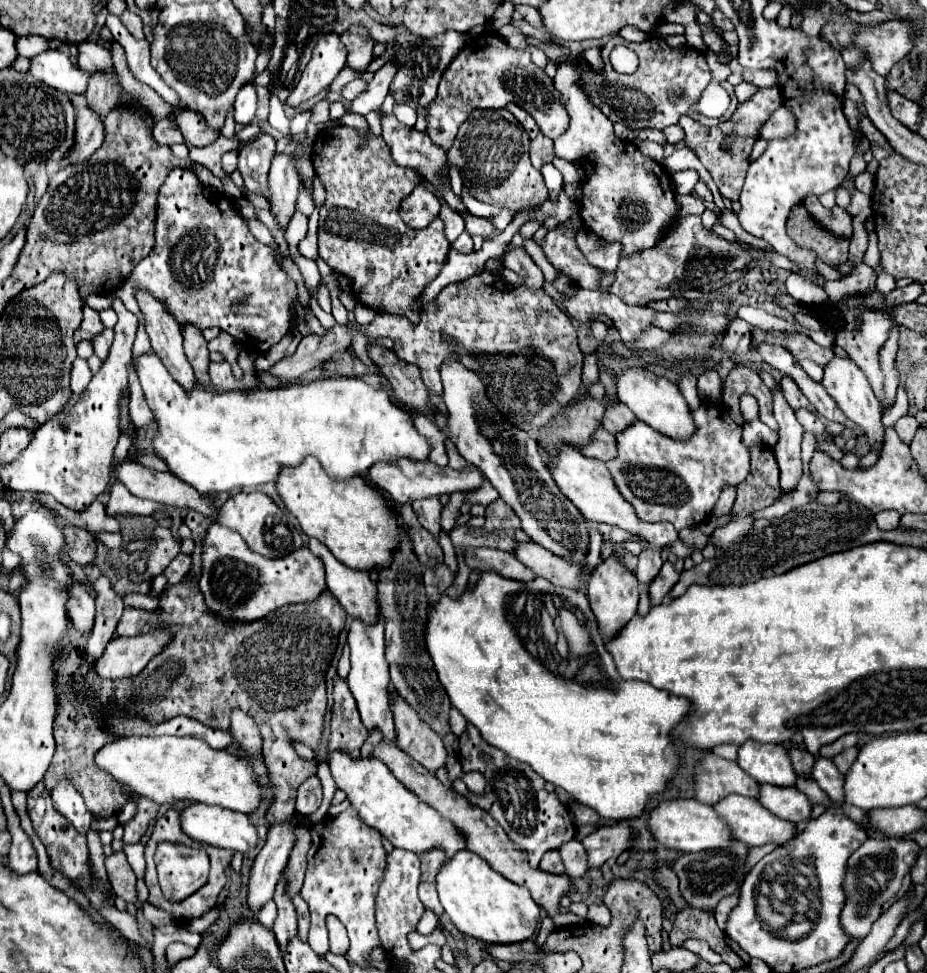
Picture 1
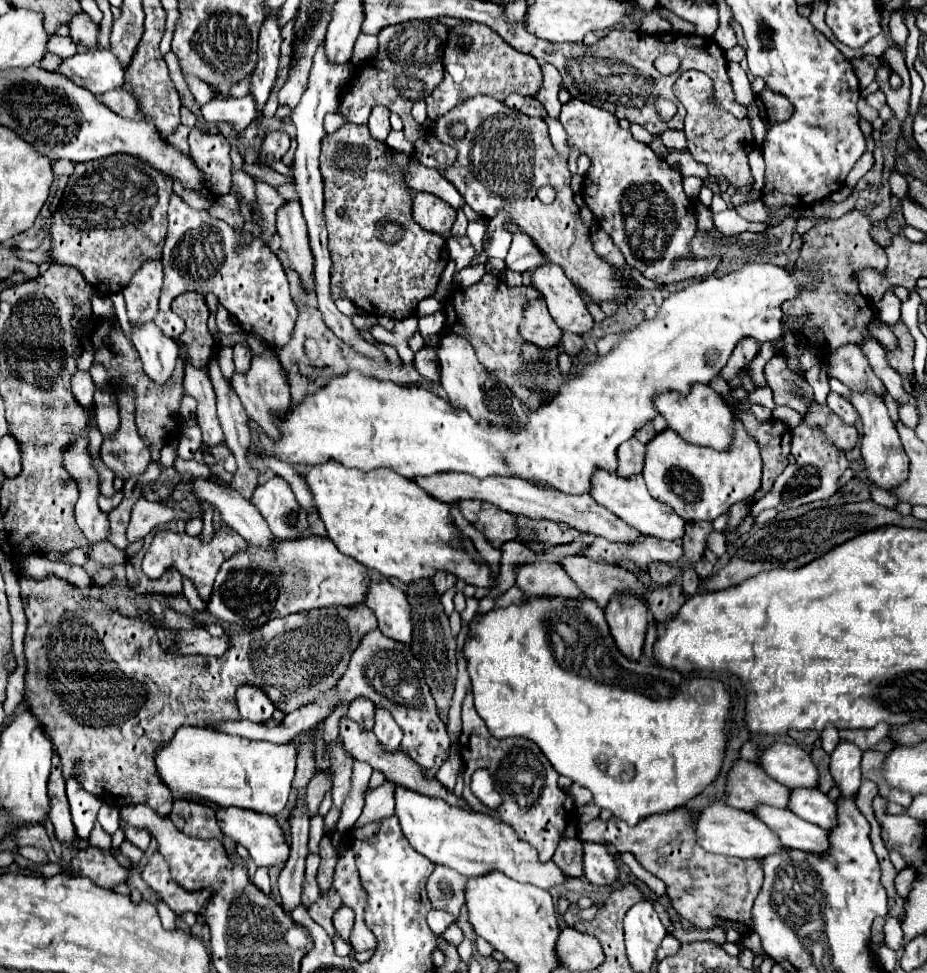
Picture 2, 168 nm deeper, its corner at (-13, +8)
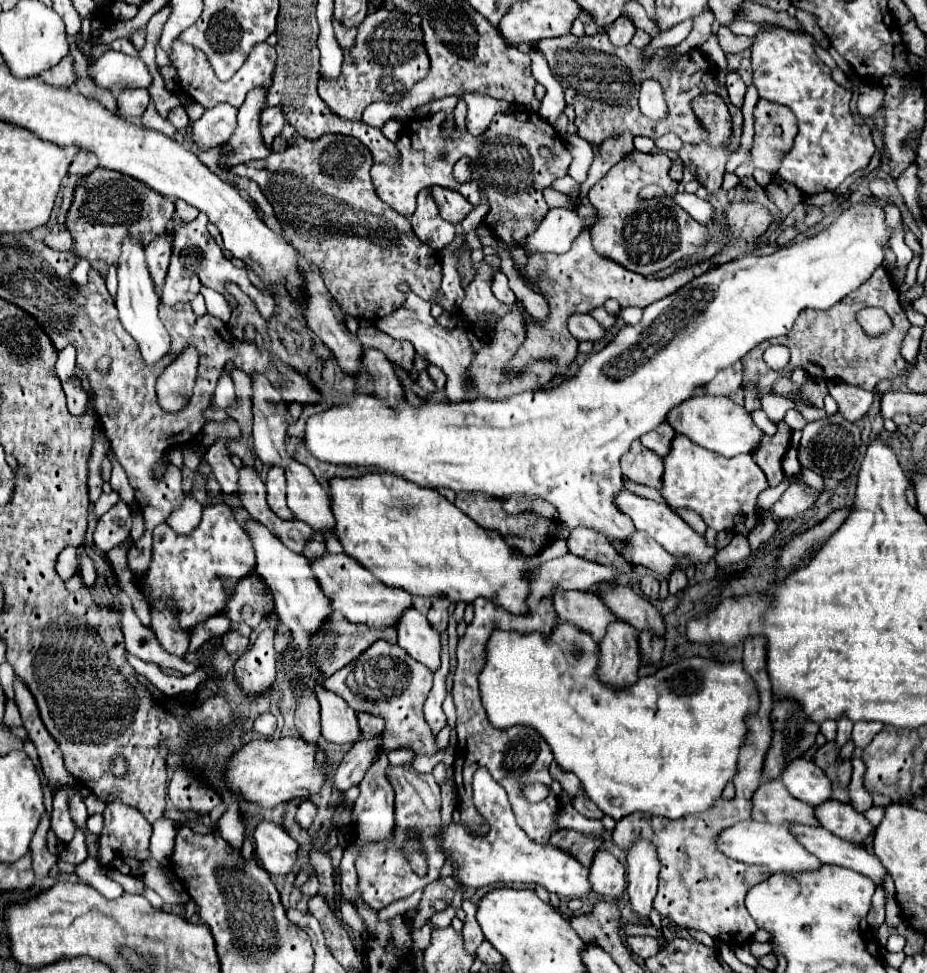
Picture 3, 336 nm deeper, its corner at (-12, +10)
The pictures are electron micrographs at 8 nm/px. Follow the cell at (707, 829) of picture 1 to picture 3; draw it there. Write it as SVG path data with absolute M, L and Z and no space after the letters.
M749 820L749 822L739 822L737 826L729 826L725 830L721 830L721 834L717 836L717 848L739 862L745 864L757 864L757 866L767 866L773 872L793 872L793 874L801 874L801 872L811 872L817 870L821 866L821 862L811 856L795 838L793 834L779 824L765 824L765 822L757 822L757 820Z

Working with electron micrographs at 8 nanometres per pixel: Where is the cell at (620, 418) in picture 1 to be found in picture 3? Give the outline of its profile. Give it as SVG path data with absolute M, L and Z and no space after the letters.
M661 422L661 426L657 426L657 430L651 430L649 434L643 434L639 440L645 448L653 450L659 456L665 456L669 452L669 444L671 444L673 436L675 436L675 430L667 422Z

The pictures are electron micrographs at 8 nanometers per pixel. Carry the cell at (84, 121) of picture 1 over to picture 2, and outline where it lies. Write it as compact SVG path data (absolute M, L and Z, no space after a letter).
M120 88L114 92L106 92L100 98L112 112L118 112L118 116L128 116L128 118L140 118L140 106L134 94L128 88Z

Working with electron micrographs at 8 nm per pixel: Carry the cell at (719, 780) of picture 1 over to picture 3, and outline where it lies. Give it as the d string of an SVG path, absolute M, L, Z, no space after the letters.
M779 778L771 782L761 782L759 788L753 792L751 804L753 804L751 818L759 822L769 824L801 822L811 826L819 824L817 818L813 816L813 806L793 798Z

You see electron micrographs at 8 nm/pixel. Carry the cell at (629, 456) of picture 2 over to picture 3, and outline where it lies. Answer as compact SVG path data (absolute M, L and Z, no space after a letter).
M635 440L627 454L621 458L623 476L631 482L645 484L651 488L661 488L661 474L663 474L663 460L661 456L653 454L645 448L639 440Z

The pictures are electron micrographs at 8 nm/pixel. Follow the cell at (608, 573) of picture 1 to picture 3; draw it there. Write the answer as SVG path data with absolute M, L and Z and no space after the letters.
M619 618L607 626L607 634L601 640L601 656L597 678L623 688L637 680L637 672L641 666L641 652L637 646L637 630L629 626L629 622L621 622Z

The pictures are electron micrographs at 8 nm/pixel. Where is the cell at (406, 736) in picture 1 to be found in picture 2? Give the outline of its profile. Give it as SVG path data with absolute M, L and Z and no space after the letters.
M374 630L362 638L362 644L354 650L352 660L348 670L342 674L338 684L326 692L324 696L318 696L314 702L286 714L284 722L280 722L274 728L268 728L264 724L254 724L250 720L238 720L238 722L220 722L214 724L214 730L226 732L226 734L236 734L236 736L246 736L254 740L268 740L268 742L278 742L286 744L290 742L298 732L304 732L312 726L316 726L320 720L326 720L340 704L350 704L356 698L366 698L374 706L380 706L392 714L396 724L402 728L404 738L400 742L400 750L408 754L418 766L438 770L442 762L448 758L450 752L450 738L446 732L446 726L436 714L436 704L430 694L430 688L426 684L424 670L420 662L412 656L410 648L406 644L394 642L388 636L384 636L380 630Z

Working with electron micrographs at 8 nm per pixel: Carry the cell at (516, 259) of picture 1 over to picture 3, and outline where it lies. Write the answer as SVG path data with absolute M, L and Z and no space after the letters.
M571 314L567 322L569 332L573 338L581 340L601 340L605 336L605 328L599 326L599 322L591 314Z

